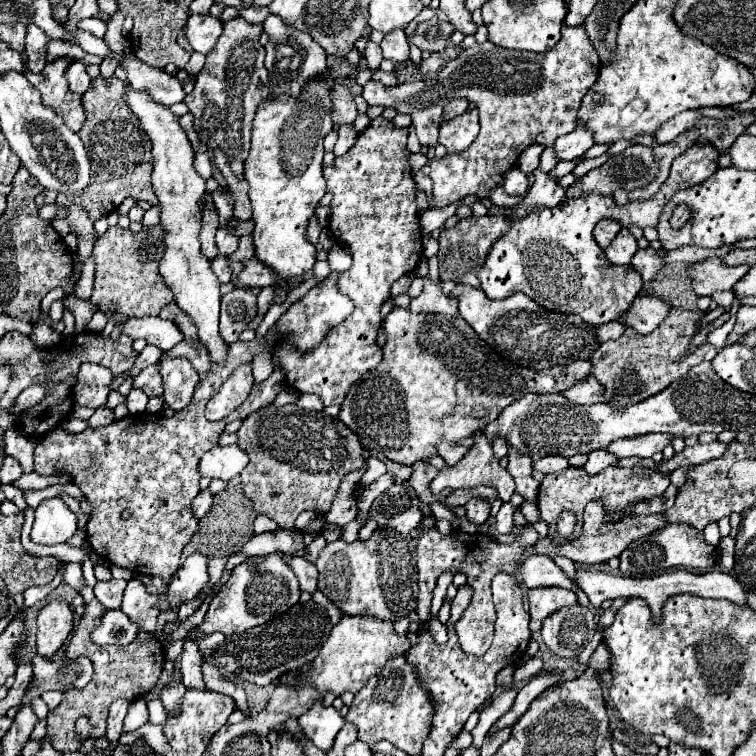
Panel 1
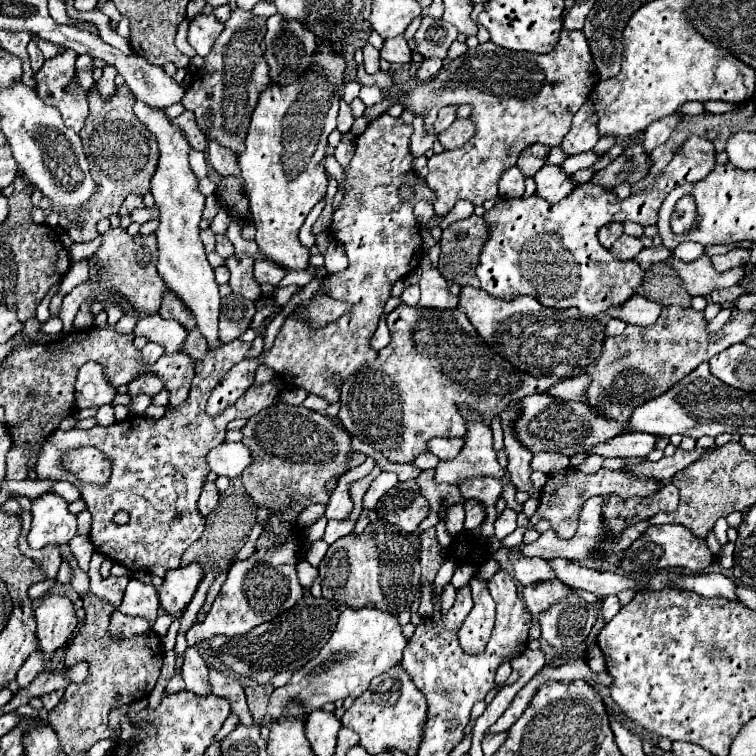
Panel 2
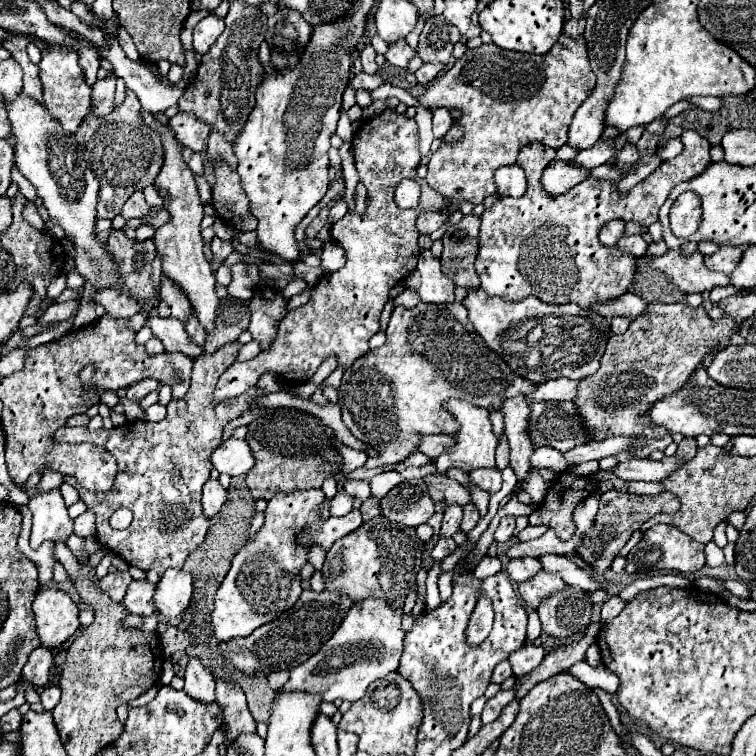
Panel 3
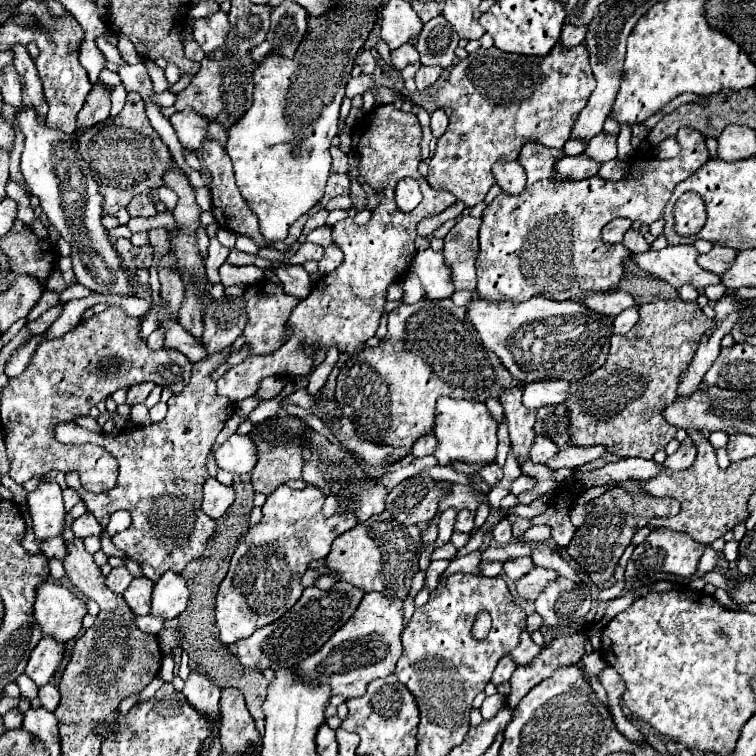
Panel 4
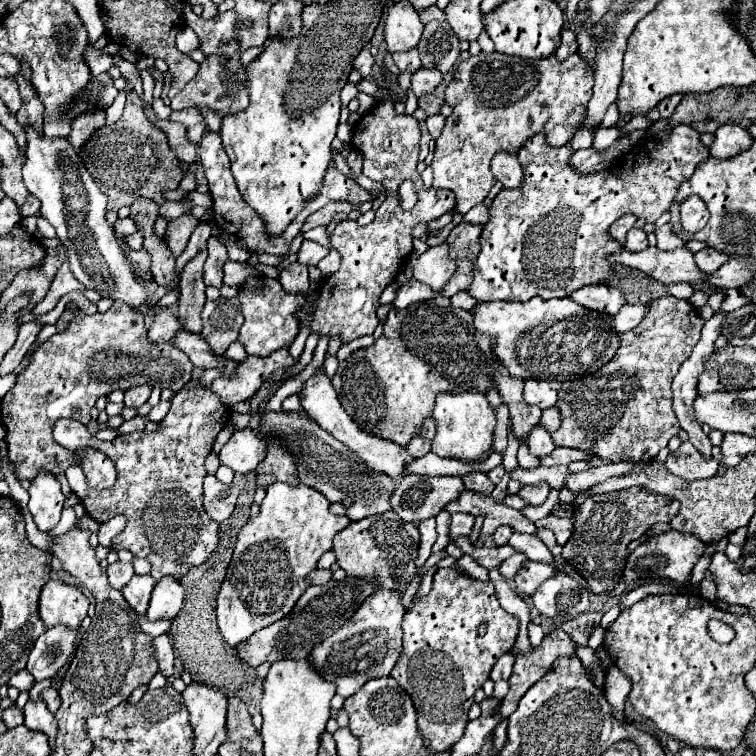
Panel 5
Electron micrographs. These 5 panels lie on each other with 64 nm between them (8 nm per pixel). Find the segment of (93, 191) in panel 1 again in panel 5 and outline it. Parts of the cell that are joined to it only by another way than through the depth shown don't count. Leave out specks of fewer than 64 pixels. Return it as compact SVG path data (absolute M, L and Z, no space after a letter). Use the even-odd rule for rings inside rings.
M136 92L128 94L122 118L112 126L100 128L100 132L88 140L88 146L82 148L82 158L98 188L108 196L110 210L130 206L136 198L150 198L164 204L164 190L176 190L184 178L176 154L168 148L166 134L148 122Z

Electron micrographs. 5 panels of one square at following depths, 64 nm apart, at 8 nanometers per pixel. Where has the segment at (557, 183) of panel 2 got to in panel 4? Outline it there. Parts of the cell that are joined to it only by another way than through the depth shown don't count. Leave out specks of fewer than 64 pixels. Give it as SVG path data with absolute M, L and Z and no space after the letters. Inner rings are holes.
M586 154L580 156L566 156L562 160L558 160L556 168L558 168L558 176L560 178L574 178L574 180L582 180L582 178L590 178L596 176L602 164L598 164L596 160L588 158Z

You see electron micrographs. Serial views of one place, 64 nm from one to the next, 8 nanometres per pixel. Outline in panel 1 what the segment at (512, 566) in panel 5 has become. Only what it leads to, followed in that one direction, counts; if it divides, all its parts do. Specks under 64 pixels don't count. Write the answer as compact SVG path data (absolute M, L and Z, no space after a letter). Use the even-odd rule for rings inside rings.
M530 554L528 558L524 558L524 562L520 564L520 576L528 588L560 586L560 588L576 591L576 586L568 580L564 570L558 568L554 560L550 560L548 556Z

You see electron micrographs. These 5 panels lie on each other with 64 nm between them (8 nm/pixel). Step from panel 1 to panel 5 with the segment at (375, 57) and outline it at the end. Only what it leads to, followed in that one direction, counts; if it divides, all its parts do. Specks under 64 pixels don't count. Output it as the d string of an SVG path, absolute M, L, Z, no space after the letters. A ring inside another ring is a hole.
M364 48L364 50L356 56L356 60L354 60L354 68L360 72L362 78L366 78L366 76L370 74L372 64L374 64L374 58L372 58L372 54L368 52L368 48Z

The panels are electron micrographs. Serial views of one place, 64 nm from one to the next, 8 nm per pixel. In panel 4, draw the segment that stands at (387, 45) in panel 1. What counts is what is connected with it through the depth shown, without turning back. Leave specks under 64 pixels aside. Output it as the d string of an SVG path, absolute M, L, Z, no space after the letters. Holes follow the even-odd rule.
M404 44L398 50L392 50L392 64L398 70L404 70L408 64L416 64L416 62L420 62L420 56L412 44Z

